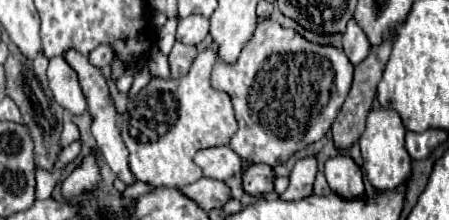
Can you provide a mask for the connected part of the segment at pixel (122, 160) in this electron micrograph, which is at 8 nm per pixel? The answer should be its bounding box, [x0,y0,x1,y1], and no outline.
[64,49,136,187]

